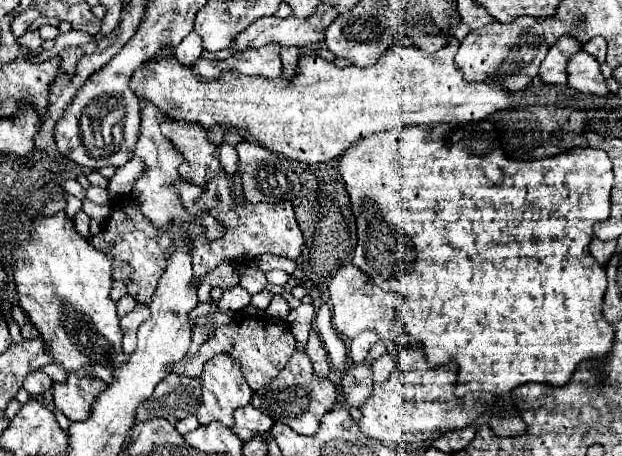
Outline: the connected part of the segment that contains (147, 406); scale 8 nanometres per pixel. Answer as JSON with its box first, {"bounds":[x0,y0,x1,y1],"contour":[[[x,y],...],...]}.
{"bounds":[136,373,202,423],"contour":[[[172,373],[168,379],[160,381],[154,389],[152,399],[146,399],[138,407],[136,423],[146,421],[150,417],[176,417],[184,419],[190,415],[196,415],[196,409],[202,401],[202,383],[198,377],[186,377]]]}

